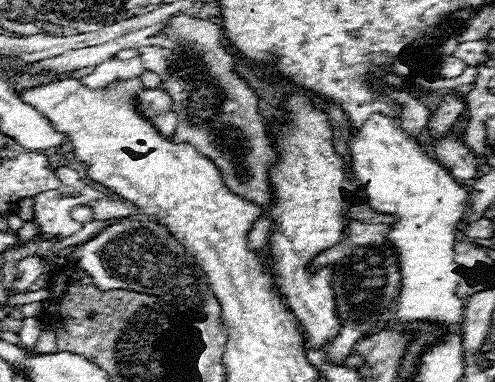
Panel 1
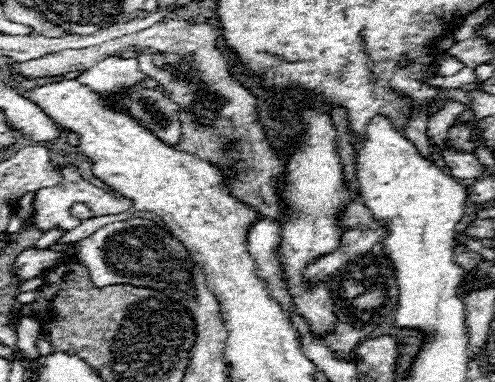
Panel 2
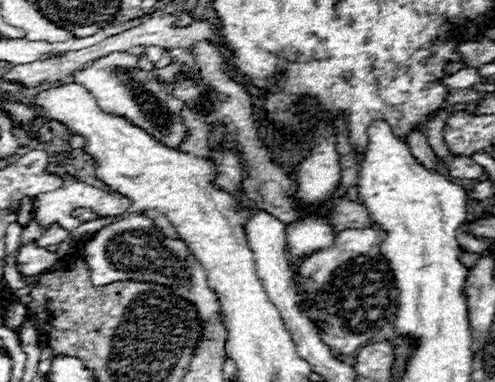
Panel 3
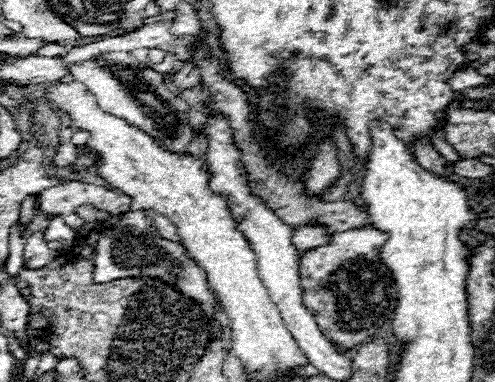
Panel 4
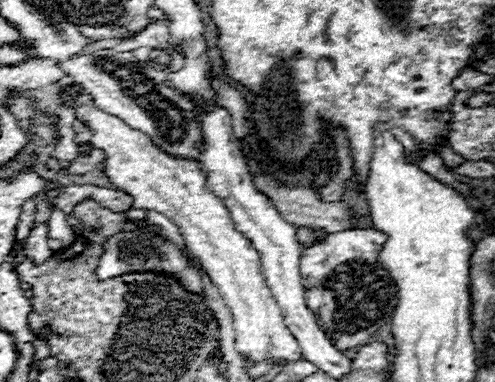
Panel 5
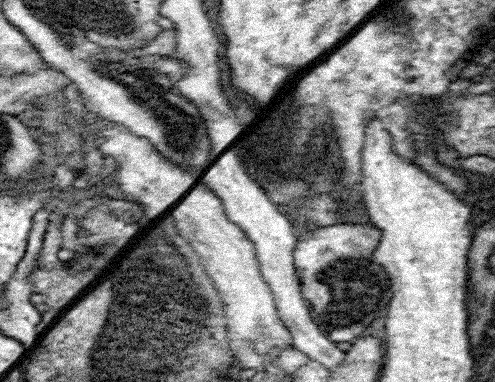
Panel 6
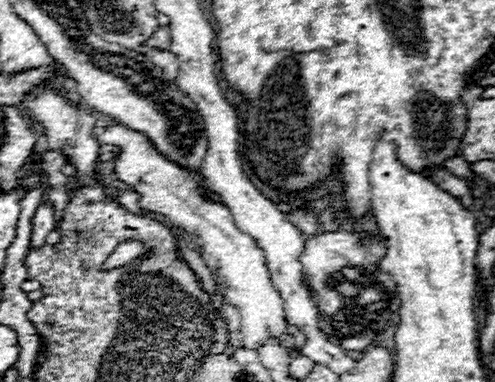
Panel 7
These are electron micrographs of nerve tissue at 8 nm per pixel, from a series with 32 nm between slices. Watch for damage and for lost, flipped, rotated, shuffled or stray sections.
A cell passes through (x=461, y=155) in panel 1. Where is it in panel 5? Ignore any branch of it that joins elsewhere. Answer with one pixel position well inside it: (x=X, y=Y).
(x=473, y=170)

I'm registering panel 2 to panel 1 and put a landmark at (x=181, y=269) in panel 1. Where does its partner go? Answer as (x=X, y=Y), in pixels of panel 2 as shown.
(x=179, y=265)

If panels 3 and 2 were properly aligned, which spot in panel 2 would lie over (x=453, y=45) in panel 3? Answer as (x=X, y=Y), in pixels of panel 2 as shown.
(x=450, y=45)

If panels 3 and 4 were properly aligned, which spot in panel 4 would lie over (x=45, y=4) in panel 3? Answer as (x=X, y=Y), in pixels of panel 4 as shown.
(x=47, y=0)

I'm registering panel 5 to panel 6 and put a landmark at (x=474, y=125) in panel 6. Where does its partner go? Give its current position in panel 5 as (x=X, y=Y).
(x=481, y=133)

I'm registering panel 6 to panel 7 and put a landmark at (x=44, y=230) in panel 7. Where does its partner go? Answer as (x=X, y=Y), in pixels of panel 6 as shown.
(x=56, y=245)

